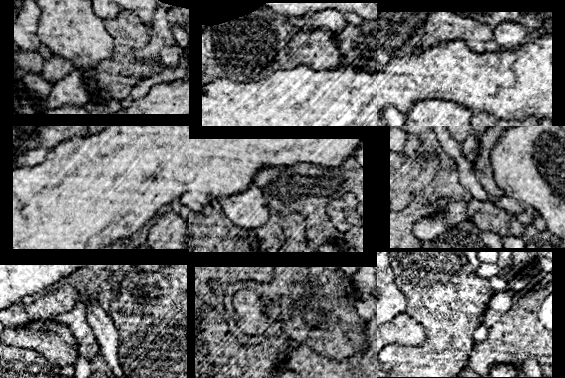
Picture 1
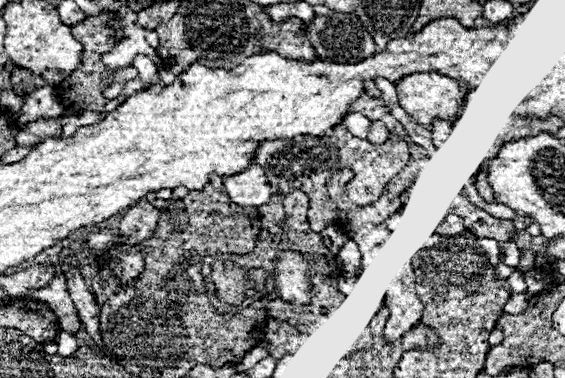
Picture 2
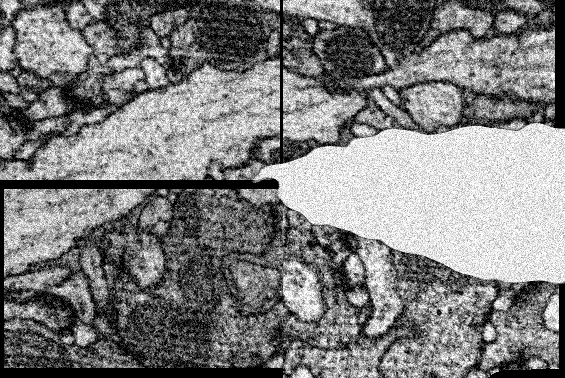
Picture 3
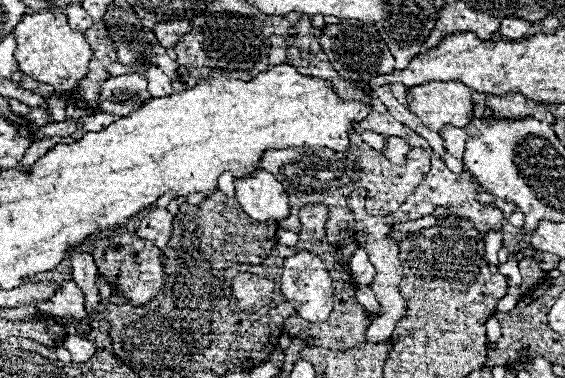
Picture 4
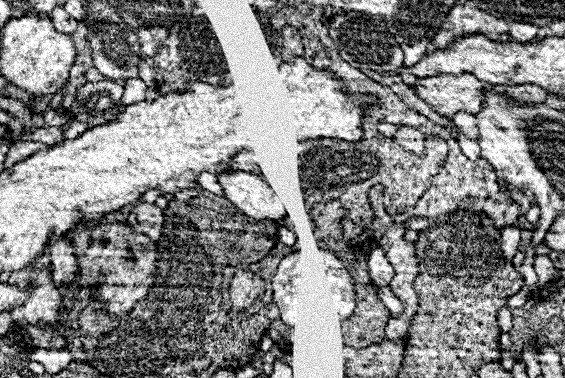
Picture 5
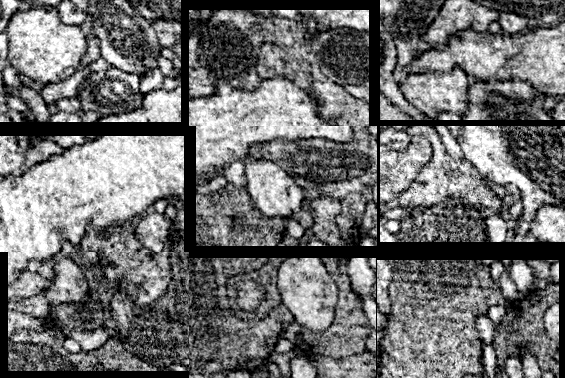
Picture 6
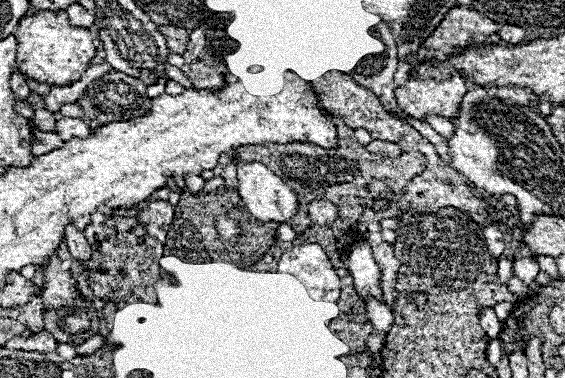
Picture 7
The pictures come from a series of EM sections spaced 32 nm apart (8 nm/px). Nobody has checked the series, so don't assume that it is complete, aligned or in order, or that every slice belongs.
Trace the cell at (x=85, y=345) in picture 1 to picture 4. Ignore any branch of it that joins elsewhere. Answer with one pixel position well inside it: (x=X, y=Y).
(x=69, y=302)

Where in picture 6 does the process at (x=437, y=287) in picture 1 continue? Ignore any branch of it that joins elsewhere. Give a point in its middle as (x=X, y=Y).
(x=438, y=288)

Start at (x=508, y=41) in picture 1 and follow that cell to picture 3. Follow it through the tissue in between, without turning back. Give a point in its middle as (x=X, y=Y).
(x=507, y=23)

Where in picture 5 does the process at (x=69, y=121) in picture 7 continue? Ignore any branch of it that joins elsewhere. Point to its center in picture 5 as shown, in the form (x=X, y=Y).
(x=48, y=136)

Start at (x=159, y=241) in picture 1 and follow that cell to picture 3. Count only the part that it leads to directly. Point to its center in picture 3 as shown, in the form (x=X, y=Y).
(x=156, y=218)

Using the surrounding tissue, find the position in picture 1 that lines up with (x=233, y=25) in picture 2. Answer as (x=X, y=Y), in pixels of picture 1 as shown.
(x=263, y=40)

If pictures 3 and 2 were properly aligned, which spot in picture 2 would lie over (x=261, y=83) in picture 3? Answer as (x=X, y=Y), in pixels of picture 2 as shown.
(x=250, y=81)

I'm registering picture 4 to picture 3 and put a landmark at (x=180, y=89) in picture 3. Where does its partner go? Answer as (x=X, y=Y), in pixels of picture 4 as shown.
(x=186, y=99)

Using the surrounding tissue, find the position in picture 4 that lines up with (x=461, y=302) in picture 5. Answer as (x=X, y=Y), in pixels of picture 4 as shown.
(x=446, y=306)

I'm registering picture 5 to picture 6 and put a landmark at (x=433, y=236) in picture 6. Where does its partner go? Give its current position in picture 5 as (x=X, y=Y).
(x=447, y=246)

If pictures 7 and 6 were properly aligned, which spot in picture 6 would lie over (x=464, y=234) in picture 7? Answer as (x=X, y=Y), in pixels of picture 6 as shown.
(x=465, y=222)

